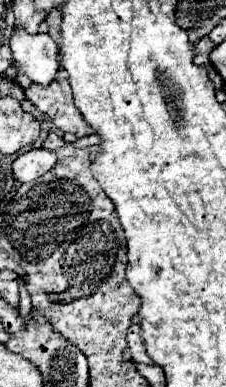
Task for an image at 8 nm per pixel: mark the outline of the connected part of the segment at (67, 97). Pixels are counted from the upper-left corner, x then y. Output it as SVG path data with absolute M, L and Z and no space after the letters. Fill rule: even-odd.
M59 66L59 76L55 76L53 84L39 86L31 84L25 90L25 98L35 104L37 110L49 112L51 122L61 132L73 132L77 138L95 134L95 130L83 120L81 112L75 110L73 98L71 98L71 86L67 80L67 72L63 66Z

